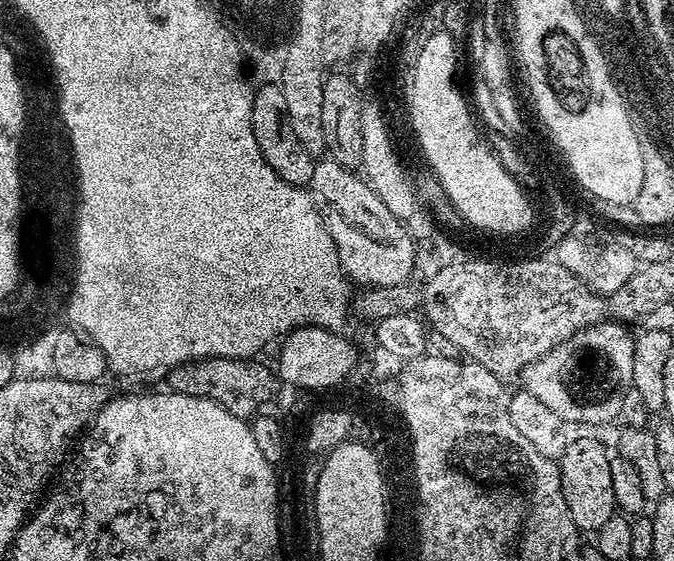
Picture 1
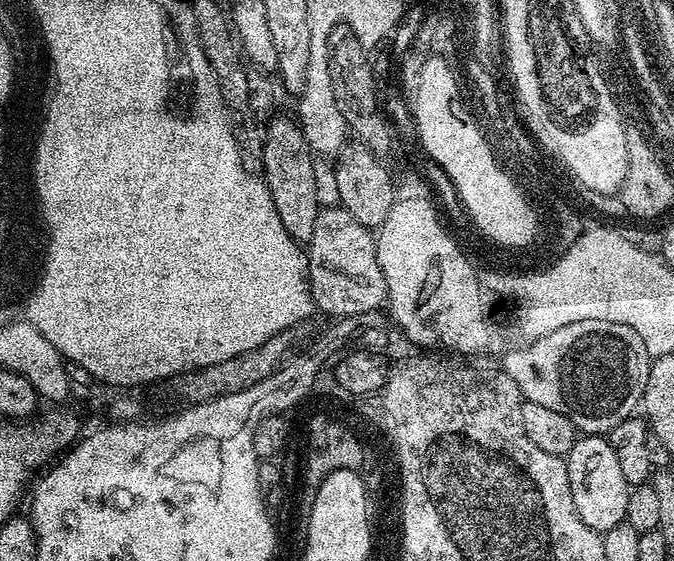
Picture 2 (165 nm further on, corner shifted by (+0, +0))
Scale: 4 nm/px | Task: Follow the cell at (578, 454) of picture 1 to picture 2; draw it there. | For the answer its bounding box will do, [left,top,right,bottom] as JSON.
[566,434,630,534]

